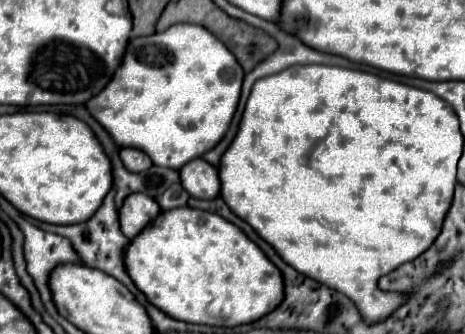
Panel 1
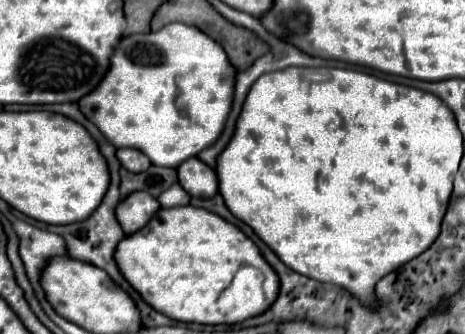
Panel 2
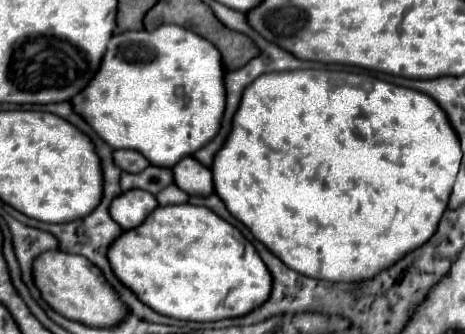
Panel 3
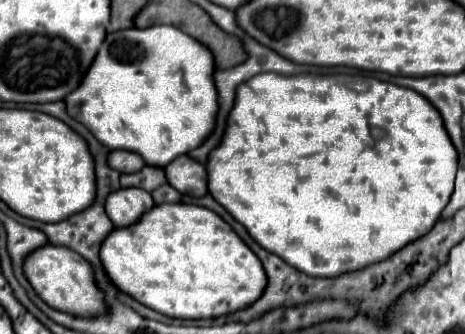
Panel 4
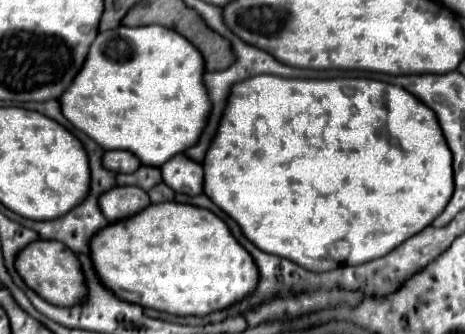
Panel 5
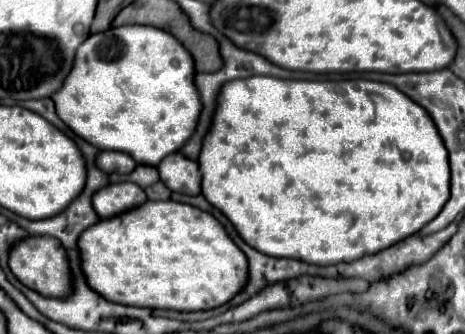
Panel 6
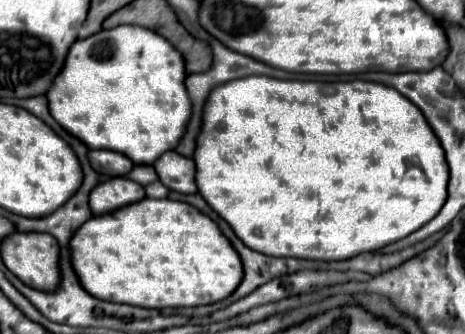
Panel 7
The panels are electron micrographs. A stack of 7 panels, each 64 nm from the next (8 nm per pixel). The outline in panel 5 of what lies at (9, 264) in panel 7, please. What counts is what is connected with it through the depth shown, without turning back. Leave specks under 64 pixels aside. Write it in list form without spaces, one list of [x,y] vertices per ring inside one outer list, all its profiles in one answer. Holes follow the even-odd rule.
[[[38,240],[28,244],[16,258],[16,270],[22,276],[22,280],[44,300],[48,300],[54,306],[72,308],[86,300],[88,286],[82,272],[82,264],[76,258],[76,254],[70,248],[64,248],[64,244],[56,244],[52,240]]]

